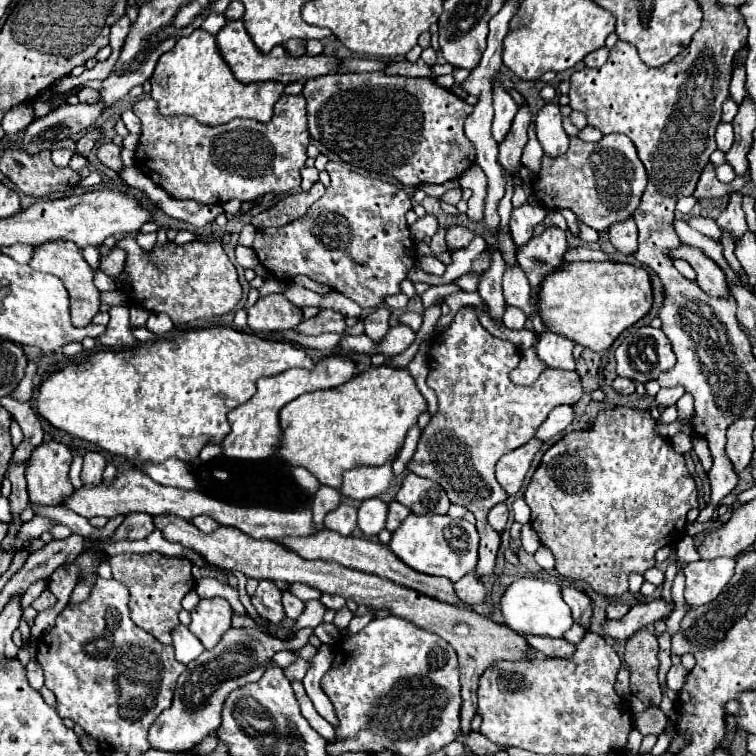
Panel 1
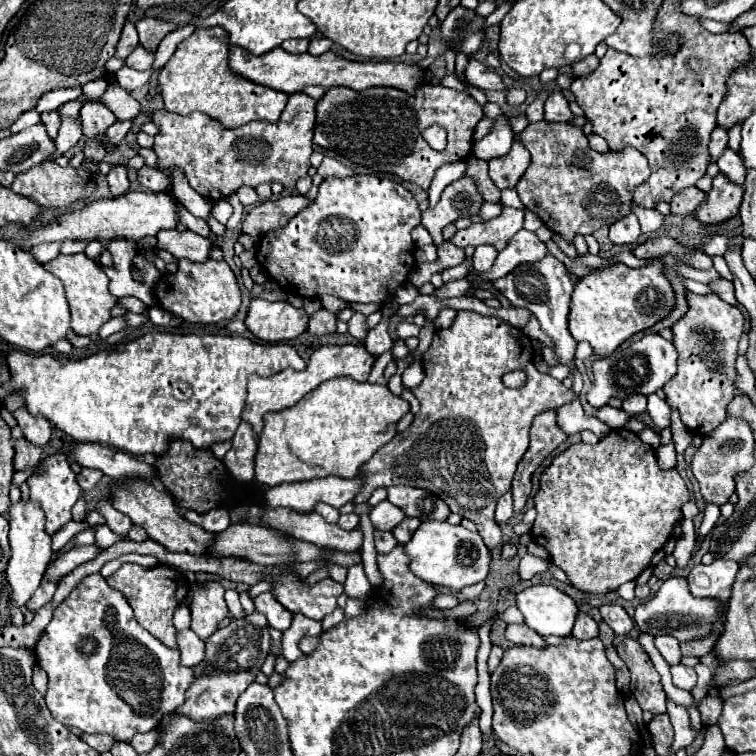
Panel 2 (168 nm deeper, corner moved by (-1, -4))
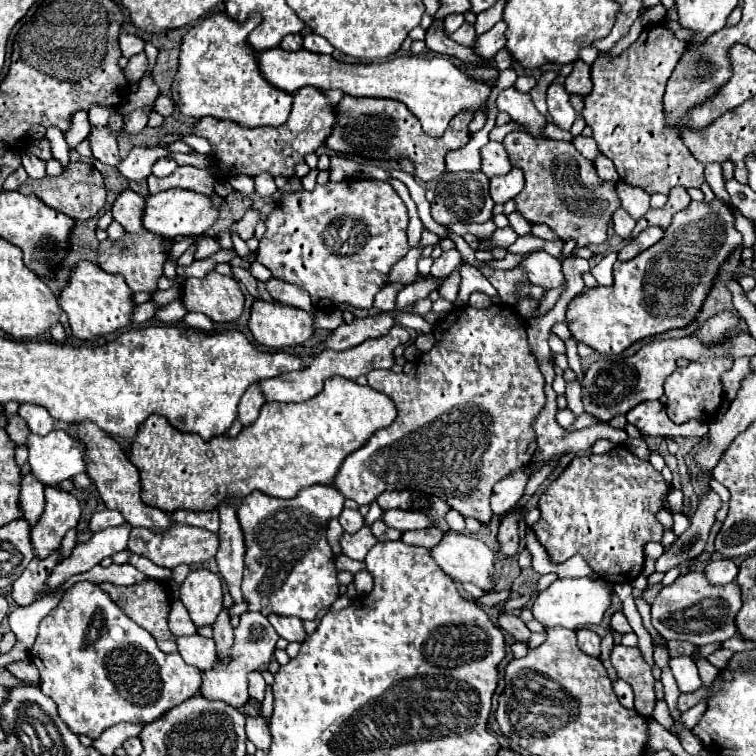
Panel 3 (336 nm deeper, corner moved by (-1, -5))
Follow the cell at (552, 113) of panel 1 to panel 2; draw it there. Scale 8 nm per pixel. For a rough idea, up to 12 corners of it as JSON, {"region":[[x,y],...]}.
{"region":[[559,90],[545,100],[547,122],[571,122],[569,102]]}

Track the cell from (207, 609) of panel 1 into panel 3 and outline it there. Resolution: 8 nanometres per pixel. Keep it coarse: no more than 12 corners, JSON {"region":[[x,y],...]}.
{"region":[[191,571],[179,587],[197,629],[223,609],[219,575]]}

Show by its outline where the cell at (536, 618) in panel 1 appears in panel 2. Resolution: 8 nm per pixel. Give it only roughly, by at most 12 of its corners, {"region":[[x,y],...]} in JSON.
{"region":[[555,586],[517,594],[525,624],[541,636],[569,636],[579,614]]}

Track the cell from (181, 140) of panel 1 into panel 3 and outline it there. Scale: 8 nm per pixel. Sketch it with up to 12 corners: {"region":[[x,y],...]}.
{"region":[[319,89],[293,97],[281,127],[247,129],[203,117],[193,135],[211,145],[219,181],[295,165],[335,123]]}

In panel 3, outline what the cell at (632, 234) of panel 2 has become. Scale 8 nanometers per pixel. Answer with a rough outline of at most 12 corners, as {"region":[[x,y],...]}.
{"region":[[623,209],[613,213],[613,227],[621,239],[629,239],[635,227]]}

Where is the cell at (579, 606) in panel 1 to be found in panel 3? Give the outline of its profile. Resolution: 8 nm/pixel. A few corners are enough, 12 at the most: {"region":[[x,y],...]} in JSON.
{"region":[[591,629],[577,631],[587,655],[599,657],[601,637]]}

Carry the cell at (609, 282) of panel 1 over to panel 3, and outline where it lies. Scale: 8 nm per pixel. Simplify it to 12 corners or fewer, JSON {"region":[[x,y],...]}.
{"region":[[691,201],[665,237],[571,299],[601,355],[685,327],[741,243],[735,209]]}

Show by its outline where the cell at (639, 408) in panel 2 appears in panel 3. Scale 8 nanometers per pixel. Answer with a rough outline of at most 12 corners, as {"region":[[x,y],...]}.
{"region":[[643,401],[627,413],[643,435],[703,437],[707,423],[675,425],[661,401]]}

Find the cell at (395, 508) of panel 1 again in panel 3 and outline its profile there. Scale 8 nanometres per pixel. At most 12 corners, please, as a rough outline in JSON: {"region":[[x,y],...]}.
{"region":[[437,527],[405,531],[401,541],[415,547],[435,547],[439,535]]}

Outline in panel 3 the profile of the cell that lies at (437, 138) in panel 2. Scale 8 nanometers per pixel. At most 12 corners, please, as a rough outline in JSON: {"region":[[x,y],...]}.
{"region":[[281,47],[257,53],[277,89],[397,99],[443,137],[491,87],[447,57],[339,63]]}

